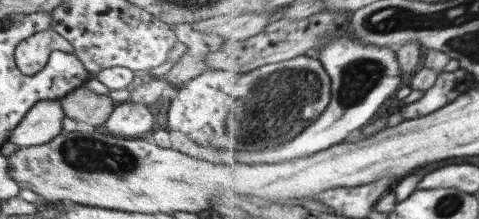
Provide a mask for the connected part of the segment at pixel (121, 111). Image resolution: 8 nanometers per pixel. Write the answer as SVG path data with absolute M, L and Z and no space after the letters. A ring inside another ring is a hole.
M127 100L116 103L104 125L112 134L136 138L151 130L153 124L154 116L149 106Z

